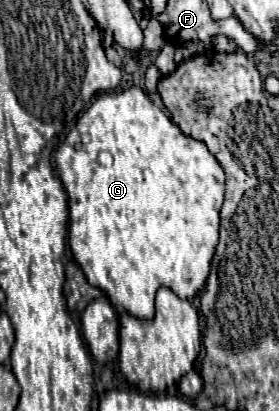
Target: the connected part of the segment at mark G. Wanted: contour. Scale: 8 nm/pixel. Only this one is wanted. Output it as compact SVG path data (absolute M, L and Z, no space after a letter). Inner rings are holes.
M130 87L124 93L98 95L98 99L90 105L90 109L86 109L78 117L78 123L68 133L68 137L65 137L56 147L54 165L64 183L64 189L68 193L68 207L70 207L68 243L70 243L76 263L82 267L90 285L102 289L116 307L122 305L130 315L134 315L138 319L152 319L154 295L160 287L170 287L182 299L194 299L194 295L202 289L202 285L208 277L208 271L210 271L210 263L212 263L214 249L218 243L218 227L220 227L218 215L220 215L220 207L222 207L222 199L224 199L224 171L218 165L218 161L210 155L210 151L206 149L204 143L200 143L192 137L184 137L182 131L178 127L174 127L174 123L168 119L168 115L162 109L158 109L142 89Z

